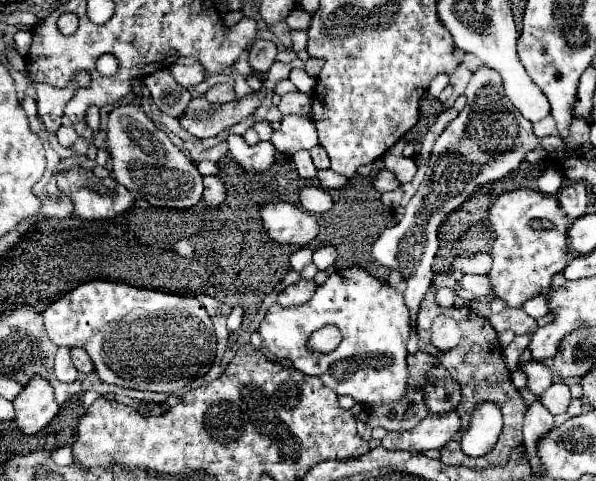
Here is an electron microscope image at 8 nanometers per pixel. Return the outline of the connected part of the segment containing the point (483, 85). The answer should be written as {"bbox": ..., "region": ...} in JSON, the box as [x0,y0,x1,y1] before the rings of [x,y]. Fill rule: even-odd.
{"bbox":[373,65,565,319],"region":[[[483,65],[471,77],[465,89],[465,97],[467,107],[445,127],[437,139],[425,179],[415,197],[409,201],[405,217],[395,227],[385,229],[373,245],[373,257],[381,265],[403,273],[407,281],[405,301],[413,319],[433,279],[431,265],[439,247],[437,231],[441,221],[445,221],[451,211],[467,201],[475,189],[495,183],[511,173],[525,159],[527,151],[541,145],[549,155],[559,157],[561,161],[565,159],[565,145],[559,137],[539,139],[533,135],[531,123],[513,107],[513,103],[503,93],[501,75],[495,69]]]}

